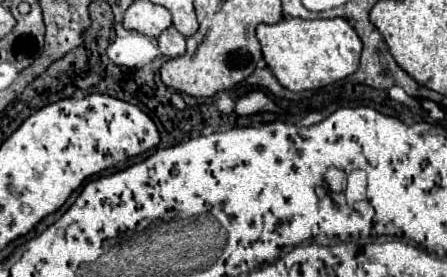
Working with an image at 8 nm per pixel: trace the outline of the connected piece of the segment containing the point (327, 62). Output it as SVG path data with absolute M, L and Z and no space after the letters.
M282 18L278 24L260 24L256 28L256 36L260 40L265 68L270 68L278 82L292 90L314 90L336 80L342 80L356 72L362 42L348 20L332 18L332 20L302 20L302 18Z

